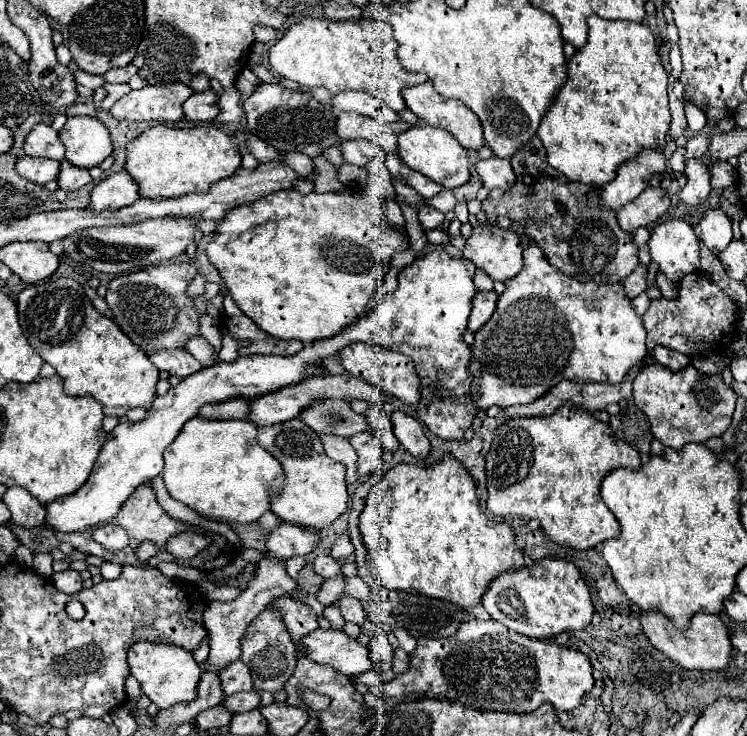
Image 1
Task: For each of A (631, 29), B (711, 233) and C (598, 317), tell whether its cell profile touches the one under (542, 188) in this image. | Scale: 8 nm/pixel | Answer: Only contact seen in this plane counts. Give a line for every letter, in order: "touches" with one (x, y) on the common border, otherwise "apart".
A: touches (560, 170)
B: apart
C: touches (568, 274)

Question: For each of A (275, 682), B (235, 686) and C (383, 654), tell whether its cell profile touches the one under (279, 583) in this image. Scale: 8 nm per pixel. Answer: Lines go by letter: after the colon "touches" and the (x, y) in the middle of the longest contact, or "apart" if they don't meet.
A: touches (247, 627)
B: touches (229, 664)
C: apart

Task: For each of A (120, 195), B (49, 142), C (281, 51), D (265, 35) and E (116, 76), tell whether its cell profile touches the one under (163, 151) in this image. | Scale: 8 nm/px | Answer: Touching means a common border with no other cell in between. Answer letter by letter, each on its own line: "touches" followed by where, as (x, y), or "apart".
A: touches (134, 181)
B: apart
C: apart
D: apart
E: apart

